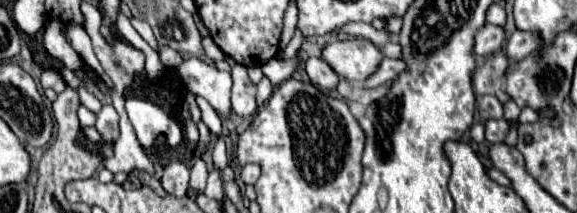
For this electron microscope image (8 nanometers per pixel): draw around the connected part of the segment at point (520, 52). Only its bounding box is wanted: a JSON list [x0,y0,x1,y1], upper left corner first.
[505,30,539,60]

